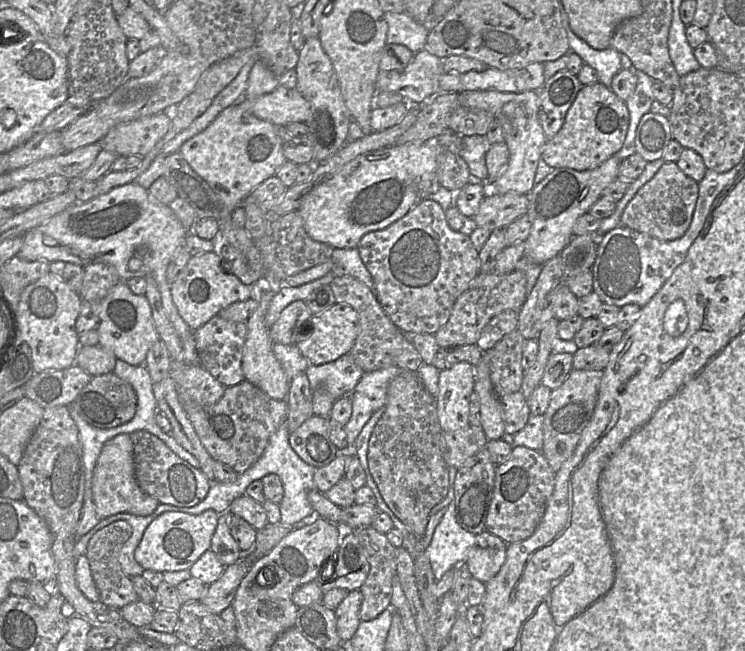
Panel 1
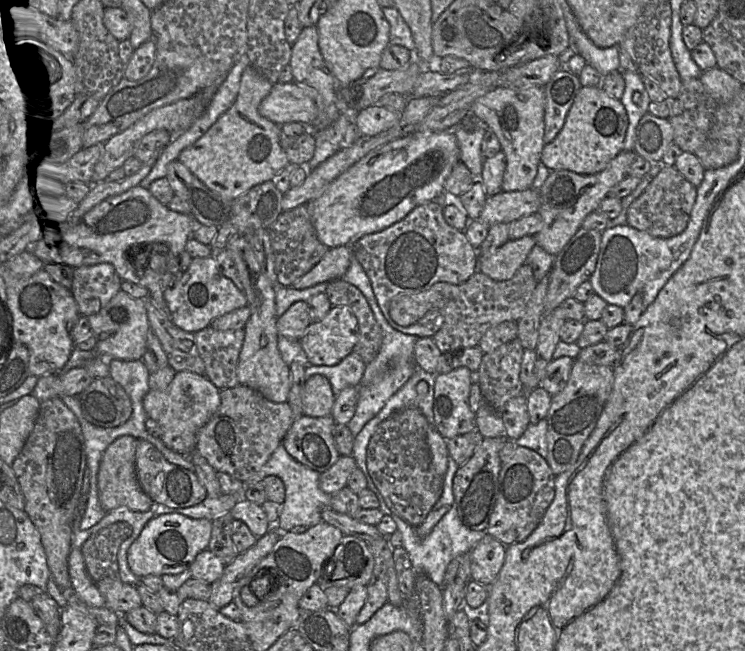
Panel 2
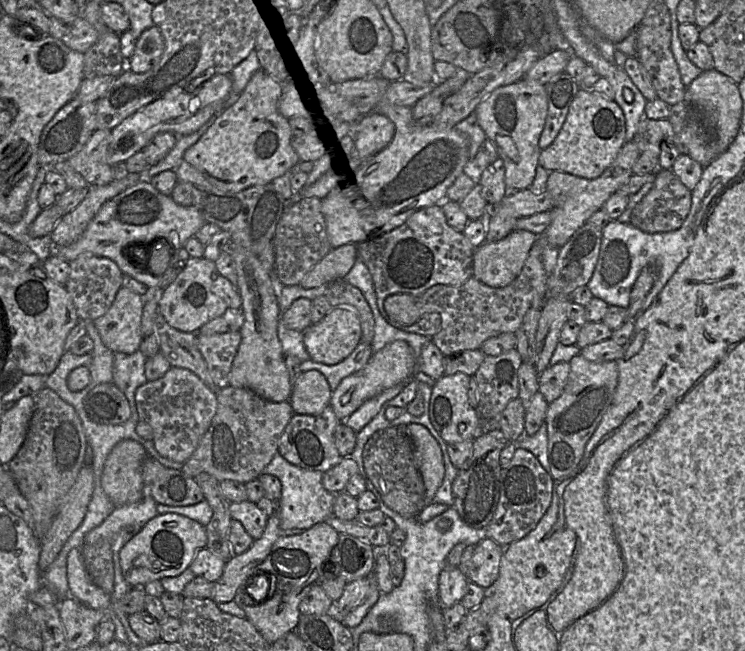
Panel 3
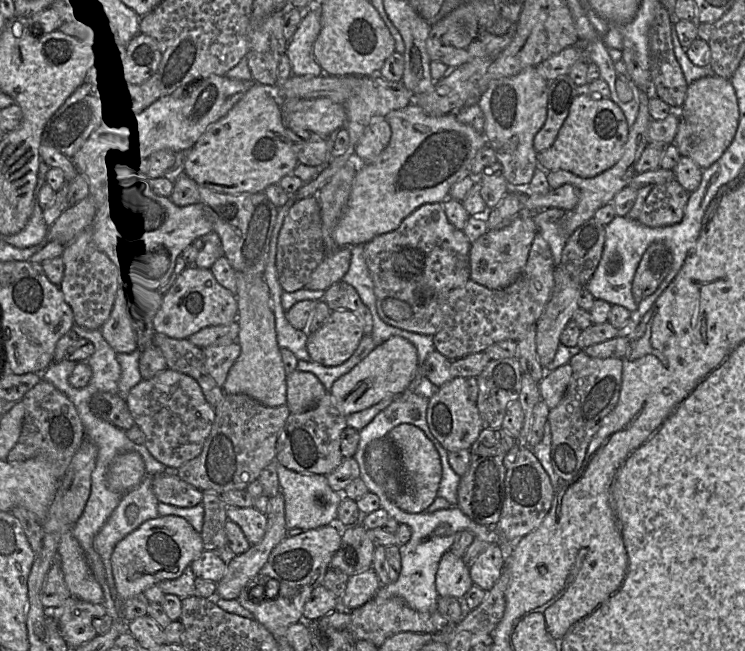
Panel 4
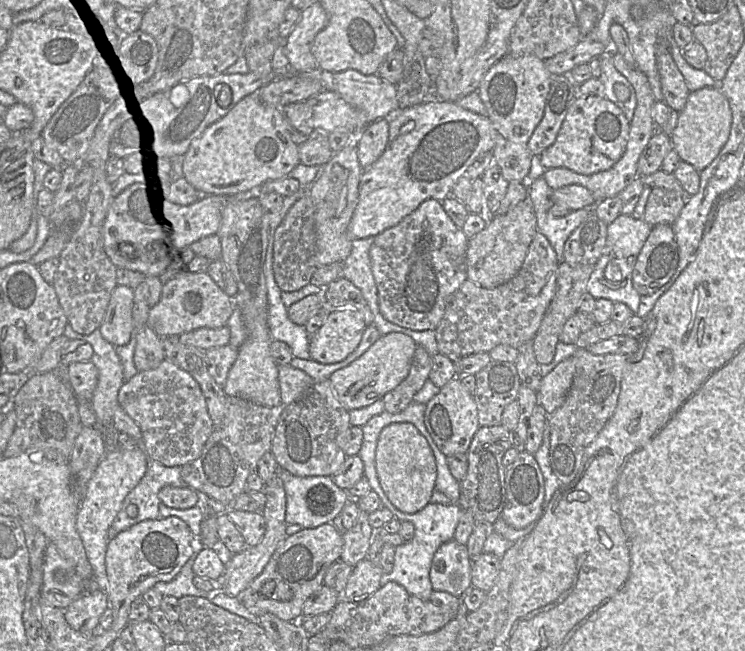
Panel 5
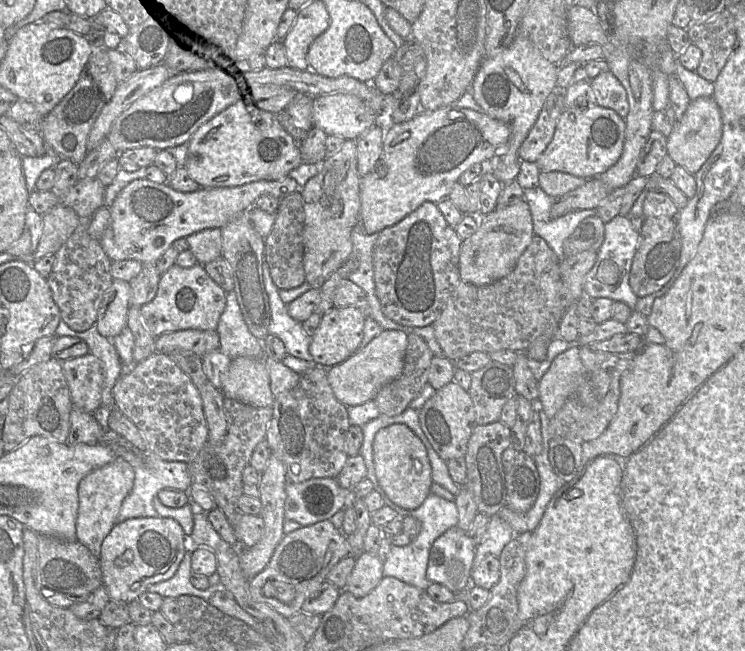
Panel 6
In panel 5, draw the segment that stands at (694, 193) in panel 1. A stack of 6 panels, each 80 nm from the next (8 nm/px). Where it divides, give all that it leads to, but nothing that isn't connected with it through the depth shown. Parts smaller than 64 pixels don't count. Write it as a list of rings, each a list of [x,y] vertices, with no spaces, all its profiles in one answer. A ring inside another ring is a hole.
[[[652,188],[645,204],[642,219],[650,225],[671,225],[680,215],[688,196],[691,195],[681,195],[664,188]]]

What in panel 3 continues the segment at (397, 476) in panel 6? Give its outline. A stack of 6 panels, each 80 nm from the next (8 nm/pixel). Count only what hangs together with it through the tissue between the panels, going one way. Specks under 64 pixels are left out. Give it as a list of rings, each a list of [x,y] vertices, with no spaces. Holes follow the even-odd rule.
[[[412,423],[406,426],[416,465],[425,486],[426,505],[434,503],[434,497],[444,478],[444,459],[441,448],[429,430],[423,425]]]

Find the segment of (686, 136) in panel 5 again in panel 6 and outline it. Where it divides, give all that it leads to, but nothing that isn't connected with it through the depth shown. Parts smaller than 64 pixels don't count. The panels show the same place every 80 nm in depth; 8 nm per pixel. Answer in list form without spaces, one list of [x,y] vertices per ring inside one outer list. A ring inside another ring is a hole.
[[[711,97],[691,100],[681,119],[674,121],[673,129],[667,137],[667,154],[676,165],[695,175],[719,144],[723,123],[718,104]]]

